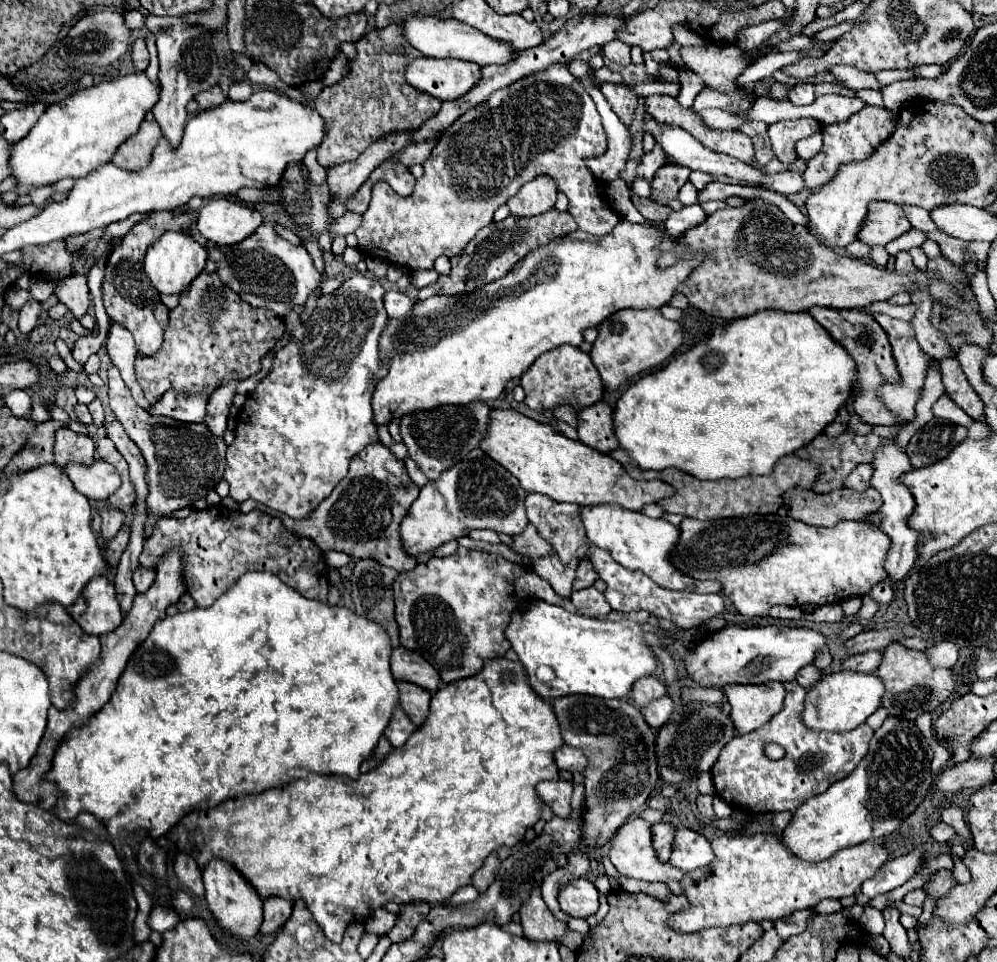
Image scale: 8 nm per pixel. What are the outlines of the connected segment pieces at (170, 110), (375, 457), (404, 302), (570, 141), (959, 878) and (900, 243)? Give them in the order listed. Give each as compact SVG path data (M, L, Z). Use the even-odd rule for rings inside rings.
M148 15L146 27L156 35L158 59L160 59L160 99L154 105L152 113L158 125L162 125L162 135L172 141L172 145L180 143L188 113L186 103L202 91L218 85L220 79L220 55L214 47L214 33L204 29L202 25L192 25L184 17L158 17Z
M372 443L364 447L358 455L354 455L348 475L336 485L332 495L318 505L310 519L290 519L252 499L240 503L240 511L248 513L252 509L260 509L262 513L274 515L284 523L290 533L312 539L324 553L342 551L354 559L374 559L402 573L416 567L416 557L410 557L406 553L400 541L398 527L406 517L410 505L416 501L418 491L420 487L410 479L404 461L396 459L386 445Z
M386 291L384 305L386 305L386 311L392 319L400 319L400 317L406 317L412 311L414 301L402 291Z
M566 65L546 69L544 73L524 77L508 89L496 91L484 105L478 105L458 117L440 137L430 157L422 163L424 175L416 181L414 193L401 197L385 181L377 182L372 189L372 201L362 215L362 225L356 229L358 249L366 255L370 251L384 257L388 263L408 269L432 269L436 257L458 255L466 243L486 225L492 215L502 207L518 189L538 175L550 175L558 183L558 191L568 197L568 211L582 231L592 235L606 235L620 221L620 215L610 207L606 195L586 161L604 155L606 131L602 127L596 103L584 91L580 81L570 75Z
M951 853L951 855L954 859L954 869L952 871L954 879L956 879L956 881L960 884L966 884L970 882L970 872L968 871L967 867L962 863L962 859L955 854Z
M910 229L910 231L906 231L904 235L900 235L898 239L890 241L890 243L886 245L886 251L894 257L894 255L900 253L900 251L908 251L908 249L912 249L912 247L916 247L916 245L920 247L924 241L926 241L926 233L924 233L924 231Z

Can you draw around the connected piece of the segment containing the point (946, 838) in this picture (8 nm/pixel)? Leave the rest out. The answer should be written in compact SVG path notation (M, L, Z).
M939 822L930 830L930 835L937 842L949 843L956 835L956 831L952 826Z

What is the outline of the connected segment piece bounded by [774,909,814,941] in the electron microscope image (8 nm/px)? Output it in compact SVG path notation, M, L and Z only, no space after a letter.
M806 909L806 911L796 911L796 913L792 913L790 917L782 917L780 921L774 921L774 929L776 929L776 933L780 935L780 939L786 941L788 937L802 933L802 931L806 929L806 923L808 923L808 919L810 919L812 915L814 915L814 911L810 911L810 909Z

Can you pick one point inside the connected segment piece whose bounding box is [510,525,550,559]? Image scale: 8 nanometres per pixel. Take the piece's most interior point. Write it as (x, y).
(528, 542)

